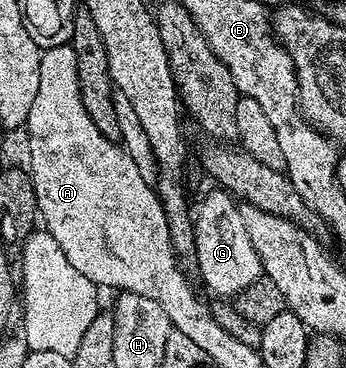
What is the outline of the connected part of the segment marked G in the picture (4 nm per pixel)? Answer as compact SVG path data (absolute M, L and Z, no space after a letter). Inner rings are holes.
M213 187L204 197L199 211L196 210L194 224L196 235L195 265L198 265L202 279L206 285L219 297L235 297L247 285L254 283L262 276L261 258L258 251L251 243L251 237L247 233L247 227L243 223L243 217L238 202L224 188Z

